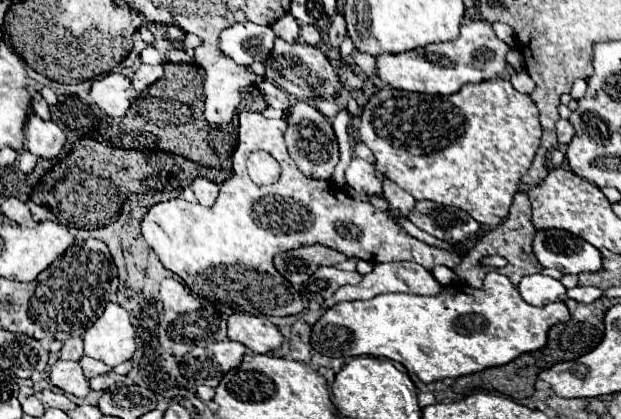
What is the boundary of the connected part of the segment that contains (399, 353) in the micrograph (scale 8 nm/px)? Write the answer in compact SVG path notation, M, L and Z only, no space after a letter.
M496 282L494 286L488 290L486 288L470 288L466 284L452 284L452 286L444 286L444 290L438 294L438 296L416 296L416 294L380 294L376 298L370 298L370 300L354 300L354 302L338 302L336 306L328 308L324 312L324 316L314 324L312 328L312 348L326 354L326 356L332 356L332 358L348 358L348 356L362 356L362 354L368 354L368 356L384 356L388 360L394 360L394 362L400 362L406 366L408 372L416 374L422 382L434 382L434 380L444 380L444 378L458 378L458 376L466 376L466 374L474 374L474 372L480 372L480 370L486 370L486 368L492 368L492 366L502 366L502 364L508 364L512 362L514 358L518 358L520 354L524 352L534 352L534 350L540 350L546 346L546 336L548 336L548 330L554 326L554 324L560 324L560 322L568 322L570 320L570 312L566 308L564 302L552 302L552 304L546 304L542 308L536 308L536 306L530 306L526 304L520 294L516 292L516 286L514 286L514 292L504 292L502 296L498 296L496 292Z

